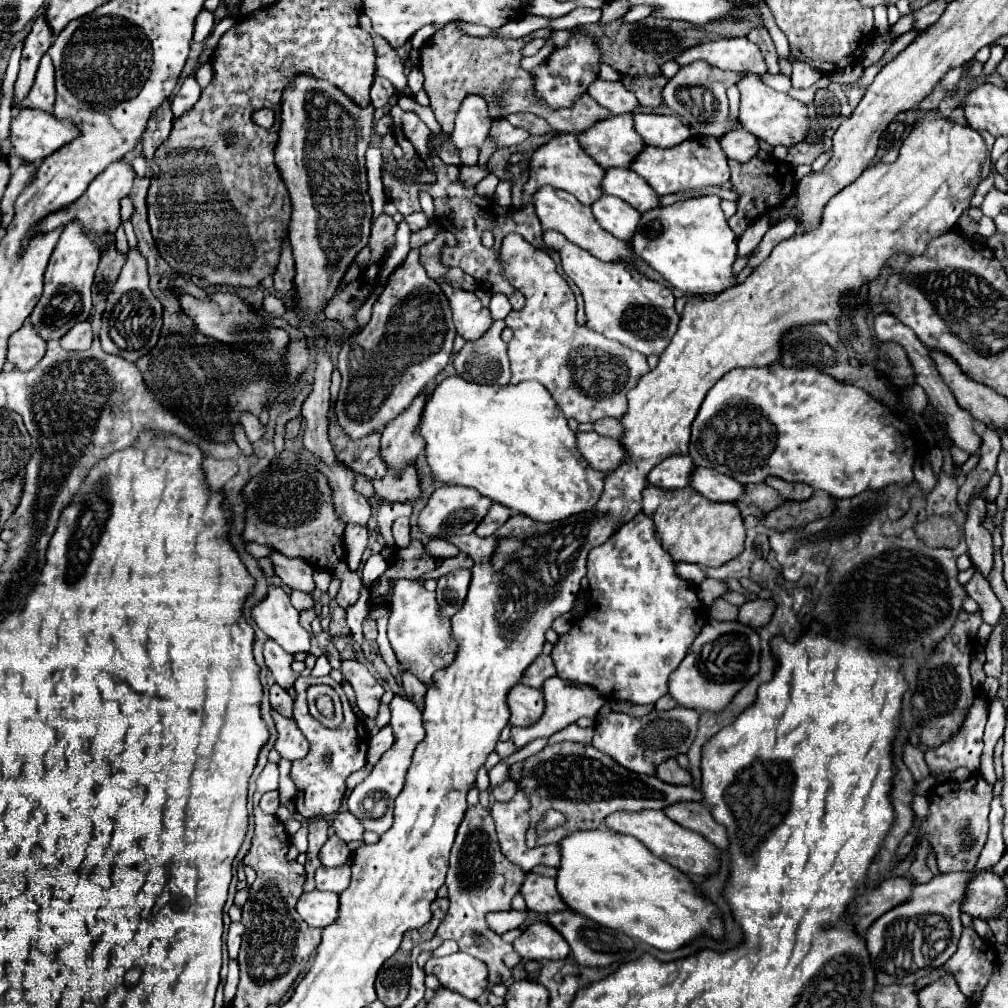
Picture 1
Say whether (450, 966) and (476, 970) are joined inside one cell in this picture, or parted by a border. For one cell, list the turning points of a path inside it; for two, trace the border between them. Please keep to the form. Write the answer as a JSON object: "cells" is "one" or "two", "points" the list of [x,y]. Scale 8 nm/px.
{"cells":"one","points":[[463,961]]}

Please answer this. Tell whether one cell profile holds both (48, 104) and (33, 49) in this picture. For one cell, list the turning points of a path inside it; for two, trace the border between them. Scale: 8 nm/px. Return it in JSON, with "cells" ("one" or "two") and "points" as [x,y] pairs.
{"cells":"two","points":[[19,104],[29,95],[29,90],[32,88],[33,82],[35,81],[35,76],[40,61],[42,60],[42,57],[45,54],[47,54]]}

